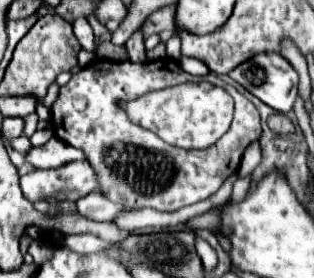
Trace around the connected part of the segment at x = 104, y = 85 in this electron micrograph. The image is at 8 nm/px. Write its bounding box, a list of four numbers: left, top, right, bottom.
[50,58,262,212]

